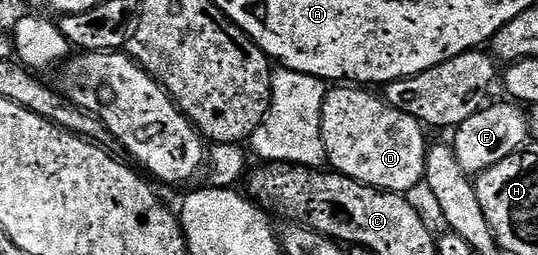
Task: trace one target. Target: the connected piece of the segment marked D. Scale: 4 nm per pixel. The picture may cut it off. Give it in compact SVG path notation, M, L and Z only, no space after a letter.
M334 86L329 89L322 103L322 141L324 142L324 150L326 151L326 158L329 167L333 171L339 172L342 176L352 178L361 184L367 184L373 188L379 188L385 192L400 192L403 194L410 194L417 184L423 183L426 174L426 150L428 147L427 133L424 131L423 125L418 123L416 118L412 118L408 114L404 114L400 110L396 110L391 104L387 104L381 95L373 96L373 91L367 90L362 86Z

